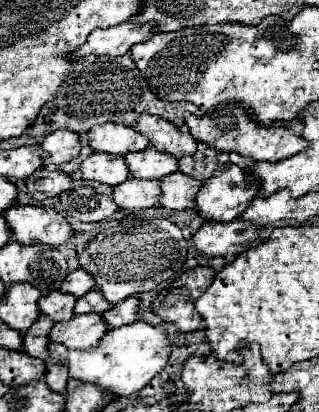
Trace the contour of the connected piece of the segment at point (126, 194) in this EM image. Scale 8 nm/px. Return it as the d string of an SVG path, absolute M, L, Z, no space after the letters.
M129 177L125 183L117 185L113 191L113 199L121 209L149 209L159 207L161 185L159 181L145 181Z

